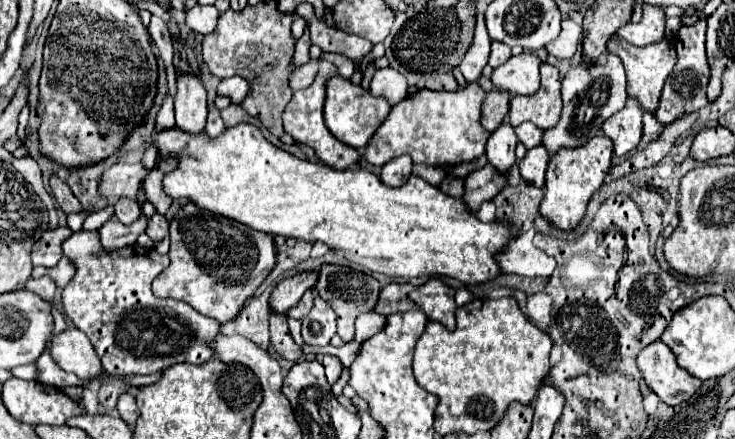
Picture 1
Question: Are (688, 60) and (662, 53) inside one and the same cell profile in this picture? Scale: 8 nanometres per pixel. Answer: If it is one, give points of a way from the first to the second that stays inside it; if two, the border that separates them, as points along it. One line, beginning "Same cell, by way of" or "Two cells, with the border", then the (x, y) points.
Two cells, with the border (652, 114), (657, 110), (665, 81), (667, 80), (667, 77), (671, 74), (673, 67), (675, 67), (678, 61), (678, 55), (673, 44), (673, 39)

